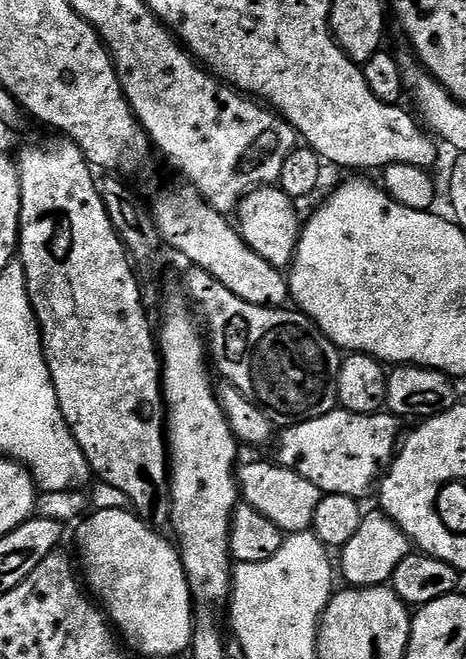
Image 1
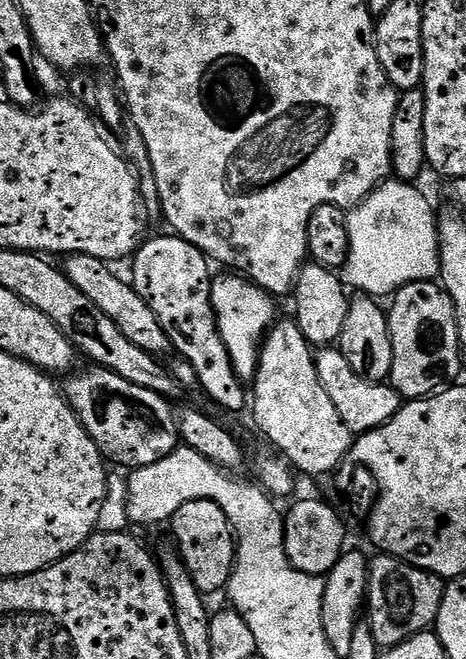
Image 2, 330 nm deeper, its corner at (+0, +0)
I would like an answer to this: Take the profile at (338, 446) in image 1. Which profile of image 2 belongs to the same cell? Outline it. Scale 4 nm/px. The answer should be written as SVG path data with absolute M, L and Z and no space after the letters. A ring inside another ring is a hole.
M88 366L85 372L79 372L67 377L68 385L63 385L62 391L105 461L112 463L113 460L116 463L113 465L121 469L135 470L150 466L176 451L181 443L180 426L177 413L169 401L154 394L154 390L126 382L126 378L108 368Z

